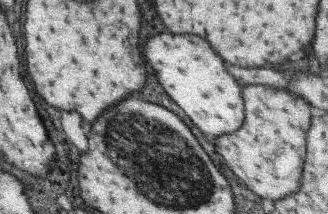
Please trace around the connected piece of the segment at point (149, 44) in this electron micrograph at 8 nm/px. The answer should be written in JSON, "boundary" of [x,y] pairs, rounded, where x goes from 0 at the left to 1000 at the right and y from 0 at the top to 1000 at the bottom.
{"boundary":[[[488,154],[463,164],[439,201],[439,266],[512,453],[561,509],[585,575],[628,631],[665,640],[701,612],[720,612],[744,556],[744,481],[732,397],[707,350],[689,341],[683,285],[652,248],[652,229],[591,173],[591,164],[518,164]]]}

